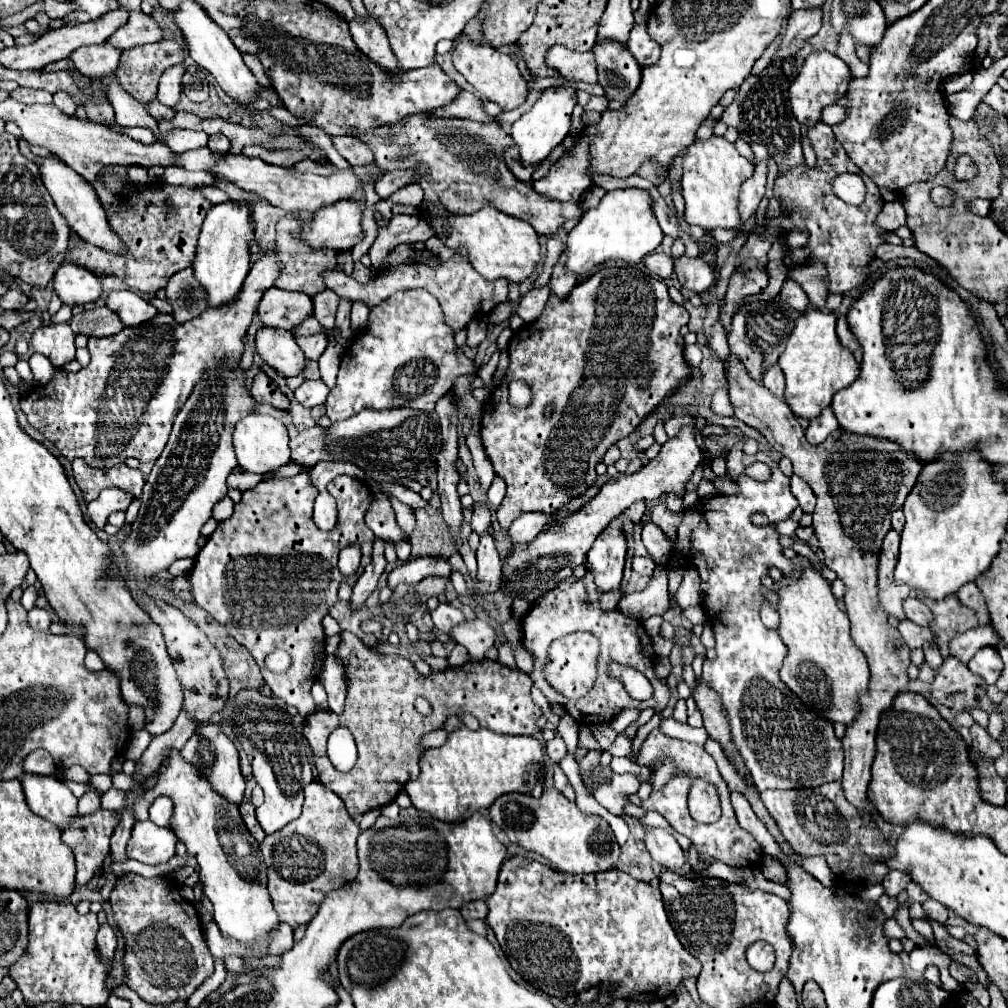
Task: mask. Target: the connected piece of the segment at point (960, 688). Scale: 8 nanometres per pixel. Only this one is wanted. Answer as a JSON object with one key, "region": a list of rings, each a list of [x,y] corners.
{"region":[[[948,656],[944,660],[940,674],[932,682],[932,696],[938,698],[938,702],[942,702],[944,706],[954,708],[954,712],[982,708],[988,714],[1002,714],[1002,704],[994,704],[986,696],[986,690],[988,684],[980,676],[972,674],[970,668],[954,656]]]}

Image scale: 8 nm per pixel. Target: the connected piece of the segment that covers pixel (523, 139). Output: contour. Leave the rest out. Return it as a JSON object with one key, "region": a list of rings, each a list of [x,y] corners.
{"region":[[[552,86],[542,92],[530,112],[526,112],[520,120],[512,124],[512,138],[520,148],[522,164],[538,164],[542,162],[570,132],[572,126],[572,110],[578,104],[576,88],[572,86]]]}

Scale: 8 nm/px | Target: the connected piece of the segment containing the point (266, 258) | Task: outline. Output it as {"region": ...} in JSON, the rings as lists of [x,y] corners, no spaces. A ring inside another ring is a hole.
{"region":[[[272,244],[270,250],[258,262],[252,264],[242,284],[242,292],[238,294],[238,300],[234,300],[234,304],[228,304],[226,308],[208,308],[200,318],[194,318],[184,326],[176,324],[172,314],[158,314],[154,320],[138,328],[124,326],[124,330],[120,330],[116,336],[90,338],[88,348],[92,360],[86,368],[76,374],[58,368],[54,380],[48,386],[32,388],[20,400],[20,408],[28,416],[28,424],[40,430],[70,462],[74,458],[82,458],[88,466],[112,468],[116,464],[122,464],[126,458],[136,458],[140,462],[158,460],[162,448],[168,442],[174,416],[178,414],[178,408],[182,408],[192,388],[204,374],[206,362],[212,358],[228,358],[232,364],[240,362],[244,352],[242,338],[252,324],[252,316],[258,308],[264,290],[274,286],[276,276],[278,256],[276,246]]]}

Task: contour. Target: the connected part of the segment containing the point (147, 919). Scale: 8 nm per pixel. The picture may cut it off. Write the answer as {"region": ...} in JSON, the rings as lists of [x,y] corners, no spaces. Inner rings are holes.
{"region":[[[126,874],[120,876],[110,892],[110,906],[114,912],[114,920],[118,930],[124,936],[124,982],[144,1000],[150,1004],[170,1004],[176,1000],[188,1000],[196,988],[212,976],[214,972],[214,956],[210,954],[204,934],[202,922],[198,918],[196,908],[180,896],[178,884],[166,878],[144,878],[140,874]]]}

